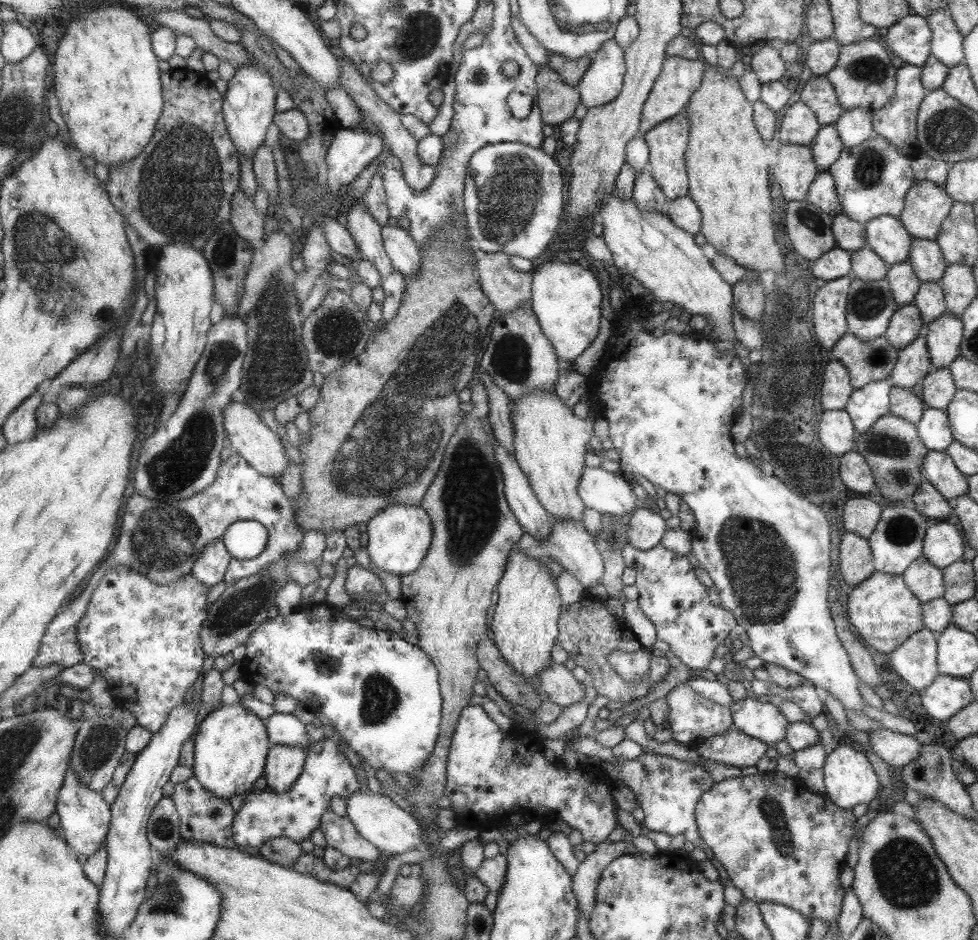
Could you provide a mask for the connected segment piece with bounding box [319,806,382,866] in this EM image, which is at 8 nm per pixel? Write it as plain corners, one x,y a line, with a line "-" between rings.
331,806
323,814
319,828
328,847
335,848
350,858
366,860
376,866
380,864
381,851
356,830
347,816
336,815

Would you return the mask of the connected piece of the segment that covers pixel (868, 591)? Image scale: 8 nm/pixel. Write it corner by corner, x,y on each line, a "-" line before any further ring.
875,572
849,594
848,616
854,632
876,650
887,655
907,638
924,628
923,603
907,586
902,575

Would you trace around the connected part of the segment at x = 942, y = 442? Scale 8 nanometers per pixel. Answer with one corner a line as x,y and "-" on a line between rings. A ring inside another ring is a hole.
928,407
928,410
924,411
922,421
915,426
918,428
919,438
929,452
946,451
955,441
947,411

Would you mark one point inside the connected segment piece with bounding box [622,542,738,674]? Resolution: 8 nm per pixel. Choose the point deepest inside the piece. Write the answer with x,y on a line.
670,595

